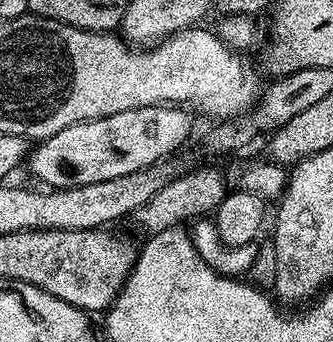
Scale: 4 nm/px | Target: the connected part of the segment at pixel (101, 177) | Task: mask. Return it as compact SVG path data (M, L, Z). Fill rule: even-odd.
M144 106L132 110L120 110L120 114L98 116L95 120L85 120L68 126L46 140L37 141L28 156L30 172L39 180L39 185L50 190L75 188L92 182L108 182L108 178L120 178L120 174L132 174L141 168L151 168L153 164L165 161L190 136L191 113L181 106Z

